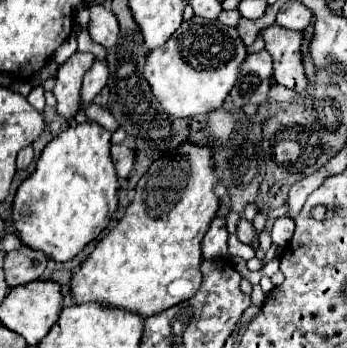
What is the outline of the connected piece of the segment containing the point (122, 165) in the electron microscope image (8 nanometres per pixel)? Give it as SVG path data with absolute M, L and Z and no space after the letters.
M112 145L110 157L114 161L116 175L120 179L126 179L130 175L130 171L134 169L134 151L130 147L126 147L126 145Z

